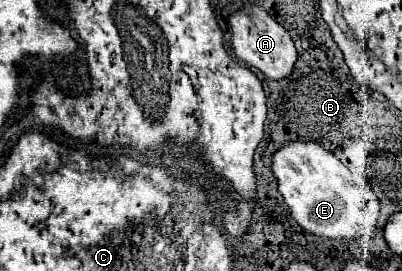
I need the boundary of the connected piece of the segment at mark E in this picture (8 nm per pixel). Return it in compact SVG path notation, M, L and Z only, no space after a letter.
M288 141L272 153L272 171L284 203L302 229L332 239L364 237L364 241L370 241L378 221L378 199L372 191L368 191L366 199L354 187L348 167L332 151L316 141Z

